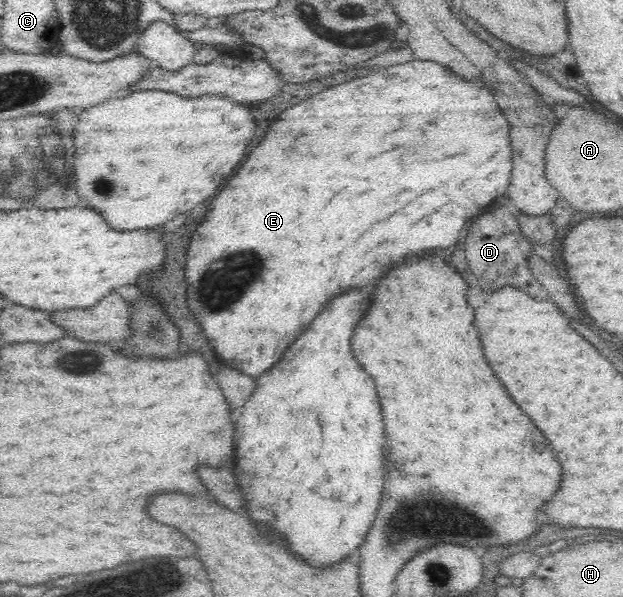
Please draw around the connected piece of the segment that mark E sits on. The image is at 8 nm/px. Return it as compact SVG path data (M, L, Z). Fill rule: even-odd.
M410 61L410 63L386 67L386 69L382 69L380 73L372 73L372 75L366 75L366 77L362 77L362 79L352 79L352 81L348 81L348 83L344 83L344 85L338 85L338 87L332 87L332 89L328 89L328 91L322 91L322 93L318 93L318 95L314 95L314 97L310 97L310 99L306 99L306 101L302 101L302 103L298 103L298 105L294 105L294 107L282 111L282 113L280 113L280 119L270 125L270 131L268 131L266 137L260 141L260 145L256 147L256 151L252 151L250 157L248 157L248 161L244 161L244 165L238 169L238 175L236 175L236 177L228 183L228 187L216 197L212 211L206 215L206 219L202 221L202 225L198 227L198 231L194 233L194 237L192 237L192 241L190 241L188 263L186 263L188 305L190 305L192 313L194 313L194 317L200 321L204 333L208 335L208 341L210 341L210 337L212 337L212 347L216 349L216 351L214 351L216 357L220 357L226 365L232 365L232 367L240 369L240 371L246 373L246 375L260 377L266 369L270 369L274 363L280 361L280 357L286 353L286 347L288 347L302 331L308 329L308 325L312 323L312 319L322 311L322 307L324 307L334 295L338 295L338 293L344 291L344 289L350 289L350 287L364 287L364 285L376 281L382 273L390 271L394 265L400 265L402 259L405 260L408 253L412 253L413 257L417 257L419 255L416 255L416 253L420 253L420 251L424 251L424 249L432 249L432 247L452 247L452 245L456 243L456 239L460 237L462 227L464 227L472 217L476 217L484 207L488 207L490 203L494 203L496 199L500 199L500 197L504 197L504 195L508 193L510 175L512 175L512 145L510 145L510 127L508 127L508 121L506 121L506 117L502 115L502 111L498 109L498 103L496 103L494 95L492 95L492 93L488 91L488 87L484 87L484 83L478 81L478 79L466 81L466 79L458 77L454 71L448 71L446 67L442 67L440 63L434 63L434 61Z

